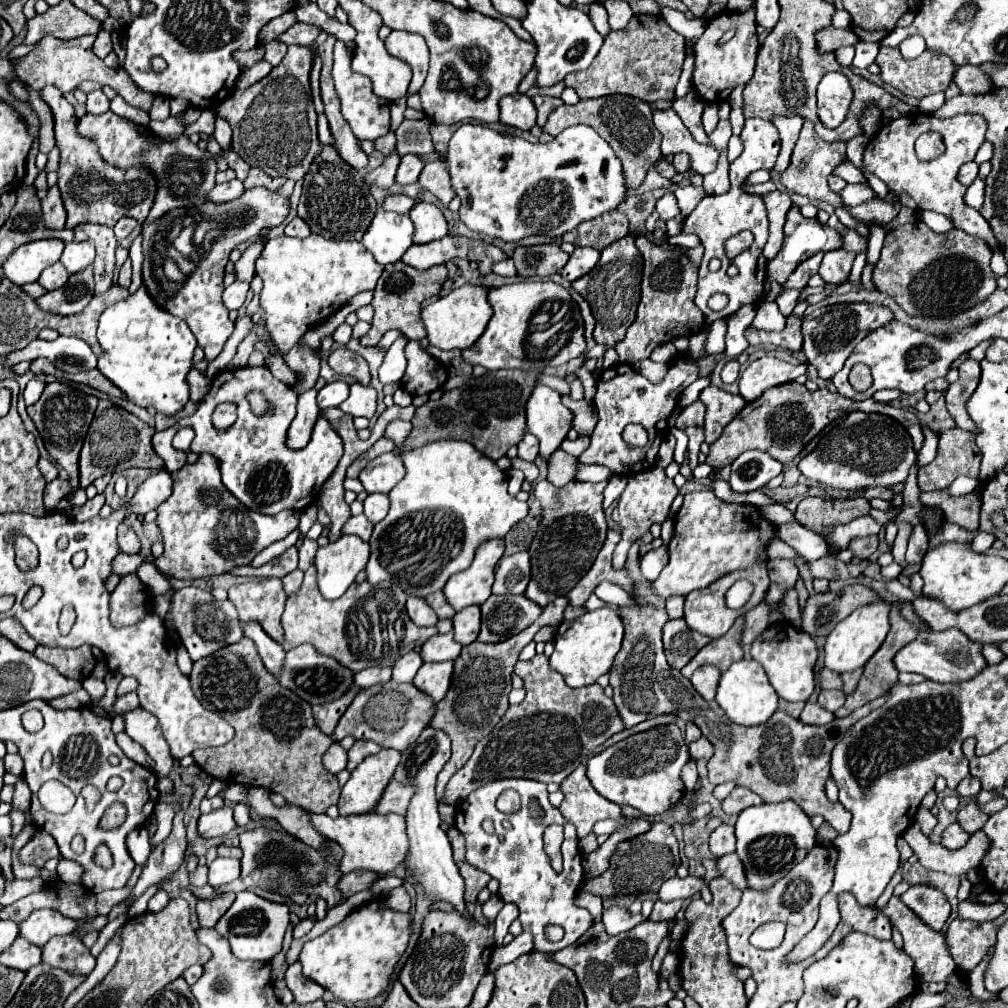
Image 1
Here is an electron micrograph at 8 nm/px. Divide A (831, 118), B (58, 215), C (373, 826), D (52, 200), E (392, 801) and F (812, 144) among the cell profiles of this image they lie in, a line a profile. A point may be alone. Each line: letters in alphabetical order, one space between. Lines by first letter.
A
B D
C
E
F

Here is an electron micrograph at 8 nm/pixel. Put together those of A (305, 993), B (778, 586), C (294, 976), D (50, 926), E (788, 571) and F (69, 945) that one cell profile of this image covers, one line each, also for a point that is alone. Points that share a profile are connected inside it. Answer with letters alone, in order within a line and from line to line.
A C
B E
D
F

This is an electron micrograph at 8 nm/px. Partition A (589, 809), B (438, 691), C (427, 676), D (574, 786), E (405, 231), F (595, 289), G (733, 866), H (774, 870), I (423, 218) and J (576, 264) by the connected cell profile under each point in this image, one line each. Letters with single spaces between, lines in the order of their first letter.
A D
B C
E
F
G
H
I
J

